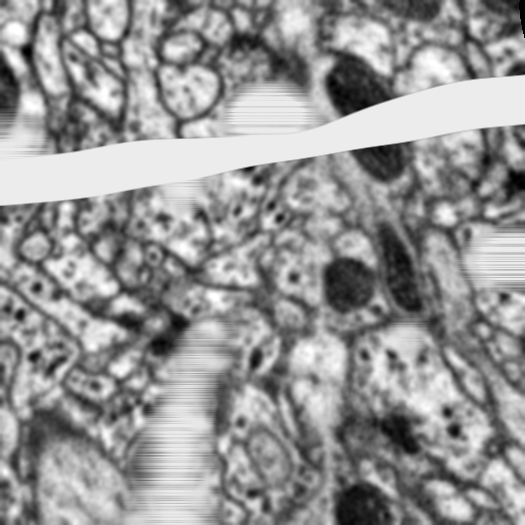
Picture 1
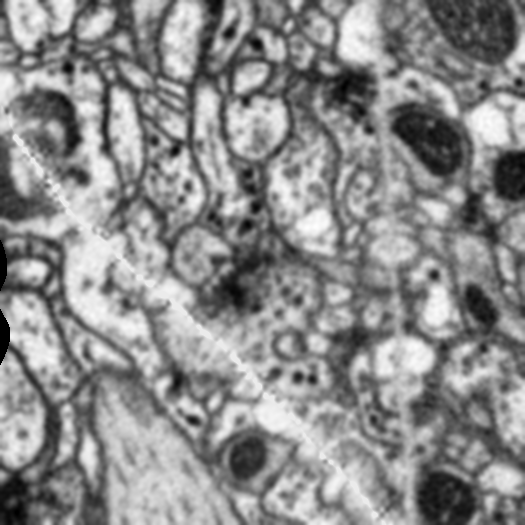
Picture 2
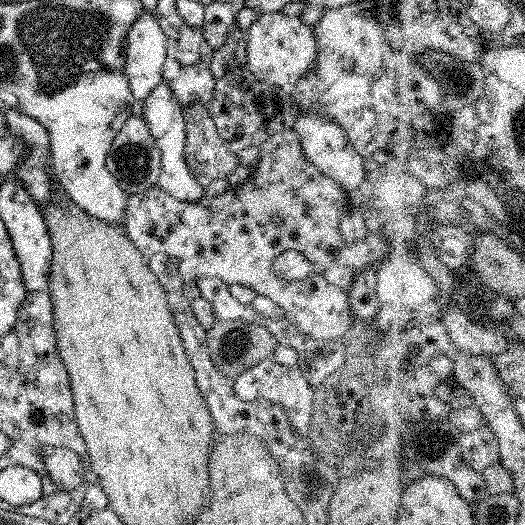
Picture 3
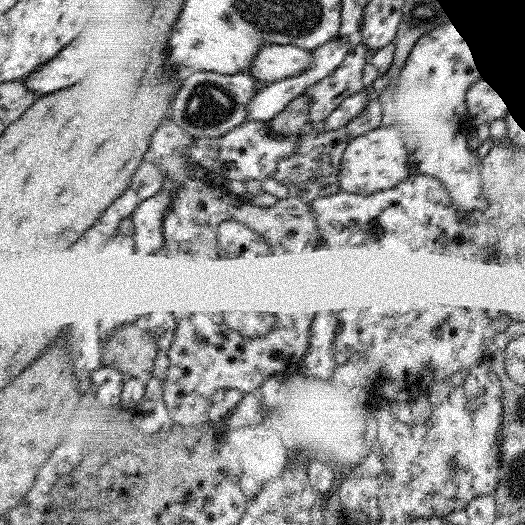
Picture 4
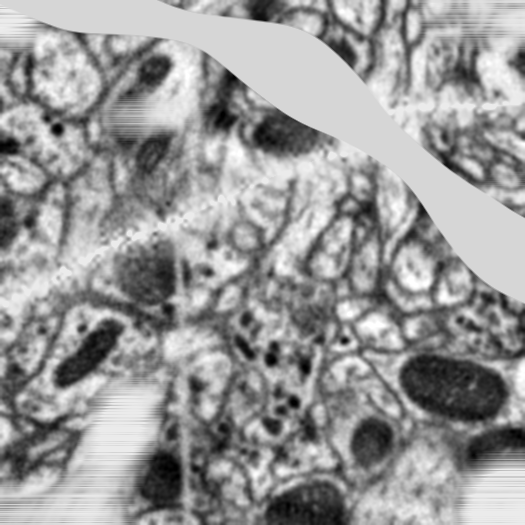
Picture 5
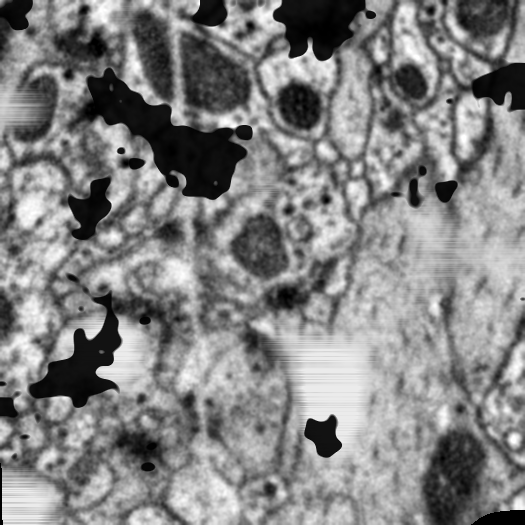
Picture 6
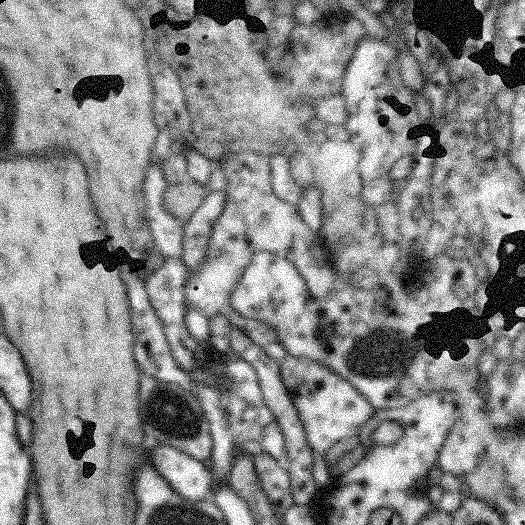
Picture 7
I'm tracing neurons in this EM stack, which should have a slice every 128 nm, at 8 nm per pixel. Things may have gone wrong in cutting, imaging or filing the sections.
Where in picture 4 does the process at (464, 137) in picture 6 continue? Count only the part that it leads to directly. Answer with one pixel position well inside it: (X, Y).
(277, 63)

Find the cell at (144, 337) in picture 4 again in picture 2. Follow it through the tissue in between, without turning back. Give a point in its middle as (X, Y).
(252, 461)

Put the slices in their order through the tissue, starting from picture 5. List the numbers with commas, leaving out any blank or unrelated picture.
5, 1, 2, 3, 4, 7, 6

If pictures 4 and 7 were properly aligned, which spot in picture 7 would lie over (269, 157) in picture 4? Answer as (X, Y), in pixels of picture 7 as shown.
(236, 388)

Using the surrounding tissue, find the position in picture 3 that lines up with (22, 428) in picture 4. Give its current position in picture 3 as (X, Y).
(249, 460)

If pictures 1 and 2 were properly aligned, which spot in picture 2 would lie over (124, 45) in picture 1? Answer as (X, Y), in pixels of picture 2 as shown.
(192, 84)

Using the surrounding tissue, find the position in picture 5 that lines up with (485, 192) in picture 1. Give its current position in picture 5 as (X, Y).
(32, 152)

